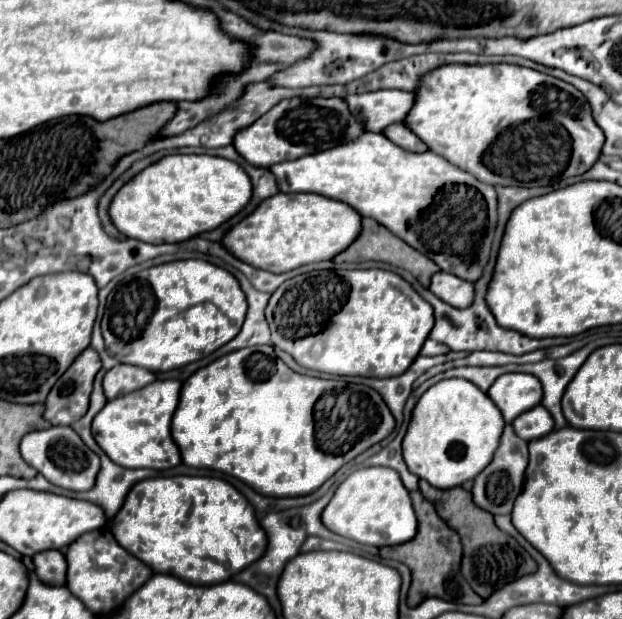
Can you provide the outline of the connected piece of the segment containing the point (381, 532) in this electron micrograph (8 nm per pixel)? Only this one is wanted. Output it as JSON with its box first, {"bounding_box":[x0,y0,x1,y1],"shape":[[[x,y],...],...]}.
{"bounding_box":[322,466,416,546],"shape":[[[372,466],[352,472],[334,492],[332,500],[322,512],[322,524],[350,540],[370,546],[396,546],[412,540],[416,536],[416,516],[412,510],[412,500],[404,488],[400,476],[392,468]]]}

